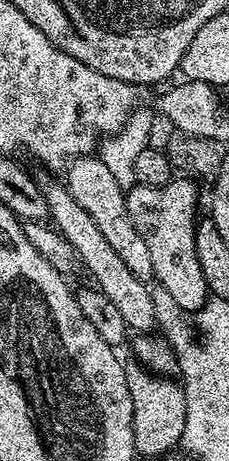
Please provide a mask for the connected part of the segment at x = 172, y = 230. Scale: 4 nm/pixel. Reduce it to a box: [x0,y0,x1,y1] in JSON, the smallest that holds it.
[126,177,209,313]

